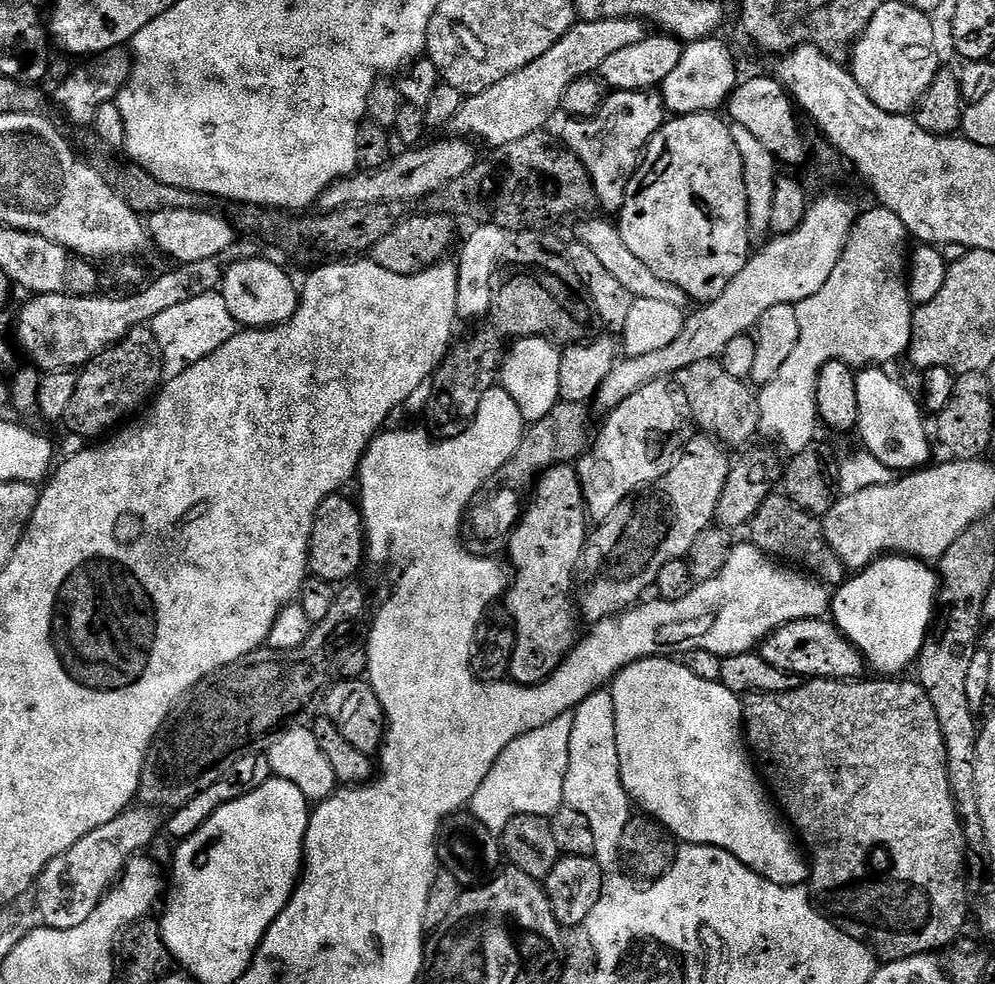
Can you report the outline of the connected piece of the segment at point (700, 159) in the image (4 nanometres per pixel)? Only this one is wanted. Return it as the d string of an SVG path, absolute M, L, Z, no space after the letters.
M699 112L689 116L678 116L664 123L658 130L658 134L652 136L652 141L645 148L640 166L626 186L626 202L618 213L618 227L622 241L626 242L630 253L634 254L639 261L644 262L658 278L684 291L688 295L689 301L692 302L717 300L722 294L722 290L726 290L726 286L730 286L732 279L738 275L738 270L742 270L742 266L746 266L750 255L748 199L746 198L746 182L742 174L742 154L738 154L738 146L734 146L731 127L727 123L724 125L718 117L719 115L710 112Z

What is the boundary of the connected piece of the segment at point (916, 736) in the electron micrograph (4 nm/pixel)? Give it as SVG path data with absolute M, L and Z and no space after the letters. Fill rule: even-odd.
M808 678L799 684L796 688L791 688L785 692L750 692L742 700L742 728L746 733L746 744L778 805L779 811L786 817L787 823L794 829L807 859L810 861L810 892L814 897L815 903L822 909L823 915L832 921L838 930L850 934L858 942L868 945L877 957L885 961L901 960L911 956L927 956L929 954L939 953L941 950L955 945L957 943L956 935L964 928L964 923L970 920L970 904L968 908L968 884L964 881L964 832L960 813L956 806L956 800L952 797L950 790L950 778L948 777L948 759L946 758L946 746L942 738L942 726L938 726L938 714L934 714L934 706L926 694L926 690L915 679L900 680L904 678L872 678L868 680L861 678L854 681L846 680L822 680L819 678Z

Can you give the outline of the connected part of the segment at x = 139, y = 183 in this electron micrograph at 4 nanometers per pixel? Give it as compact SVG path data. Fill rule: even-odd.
M91 130L81 132L84 133L80 136L78 148L83 159L87 160L89 166L100 175L102 182L106 182L106 186L110 186L110 190L114 190L114 194L118 194L118 198L122 198L122 202L126 202L126 206L130 206L140 213L141 217L147 218L158 214L158 210L202 210L207 212L213 207L213 197L207 196L205 192L170 186L166 182L154 178L154 174L147 172L135 160L121 154L115 148L106 146L106 142L102 142L102 138L98 138L96 132Z

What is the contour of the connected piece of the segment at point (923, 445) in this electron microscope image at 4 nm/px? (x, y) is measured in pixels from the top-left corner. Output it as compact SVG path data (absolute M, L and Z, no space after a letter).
M868 366L857 375L858 386L858 433L863 447L878 458L888 468L892 468L896 474L907 474L913 470L919 470L929 463L928 460L928 436L930 440L930 428L924 425L925 413L919 399L912 397L912 392L904 384L899 384L894 377L880 366Z

